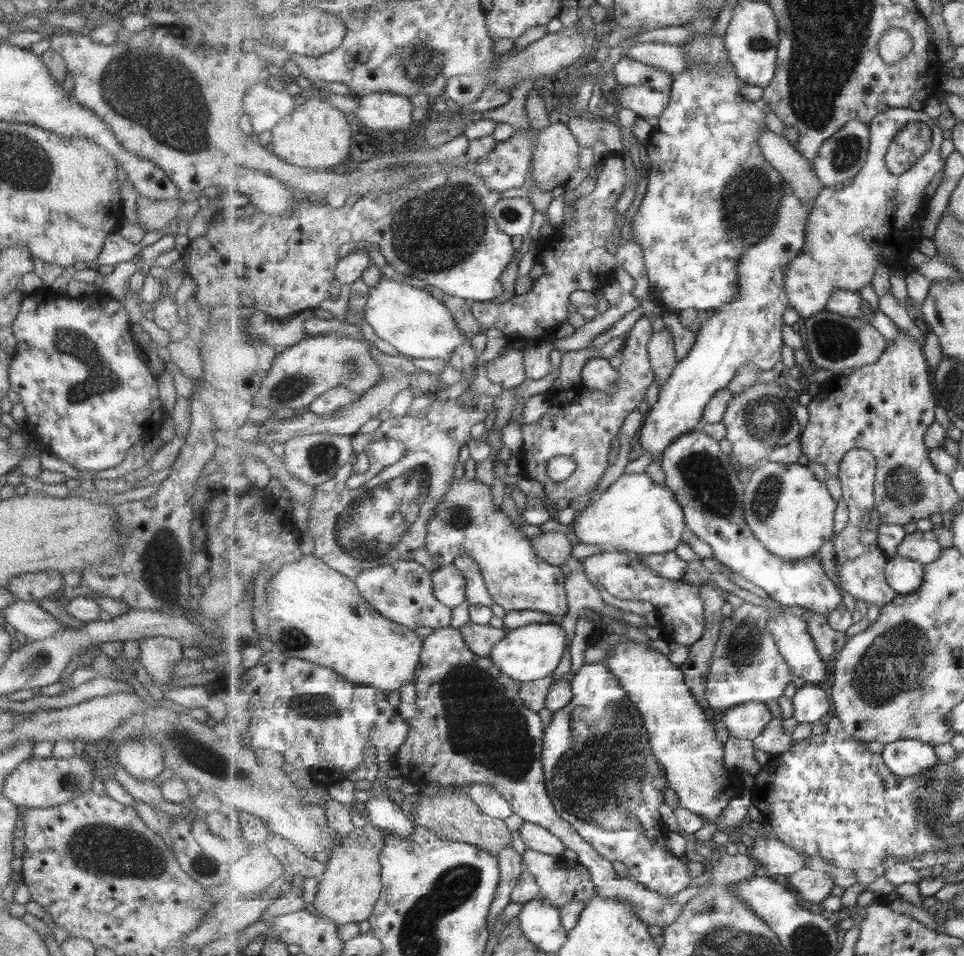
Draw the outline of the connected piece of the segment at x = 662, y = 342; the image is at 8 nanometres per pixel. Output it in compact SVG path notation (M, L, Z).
M667 326L663 332L655 331L648 349L656 384L660 388L671 378L679 363L675 354L675 342Z

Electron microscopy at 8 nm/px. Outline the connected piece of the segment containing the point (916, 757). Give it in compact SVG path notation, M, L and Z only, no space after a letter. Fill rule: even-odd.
M917 739L900 740L884 745L881 753L891 772L899 778L917 776L939 762L935 747Z

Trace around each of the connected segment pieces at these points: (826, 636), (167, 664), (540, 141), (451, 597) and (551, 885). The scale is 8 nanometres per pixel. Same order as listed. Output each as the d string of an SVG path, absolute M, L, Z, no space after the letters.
M806 609L806 620L808 630L811 632L823 660L837 660L850 640L847 638L847 634L833 630L829 624L829 616L821 614L819 611Z
M163 636L139 640L138 660L155 683L172 679L173 667L182 659L179 641Z
M551 123L535 140L532 178L542 192L563 187L578 170L581 146L566 123Z
M455 564L433 571L434 593L449 608L463 604L467 598L467 580Z
M530 848L525 849L523 859L527 870L537 877L541 888L540 897L558 907L560 911L575 900L584 900L588 905L598 895L598 889L592 881L591 870L579 860L567 862L567 858L562 856L543 854Z

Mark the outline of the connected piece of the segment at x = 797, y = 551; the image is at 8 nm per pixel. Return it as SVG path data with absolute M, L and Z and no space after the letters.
M764 461L760 466L752 469L752 476L745 485L743 510L745 510L746 522L753 530L755 537L759 538L759 542L767 547L771 554L791 561L817 557L819 548L834 538L833 520L835 520L837 502L829 494L827 484L817 480L807 465Z

